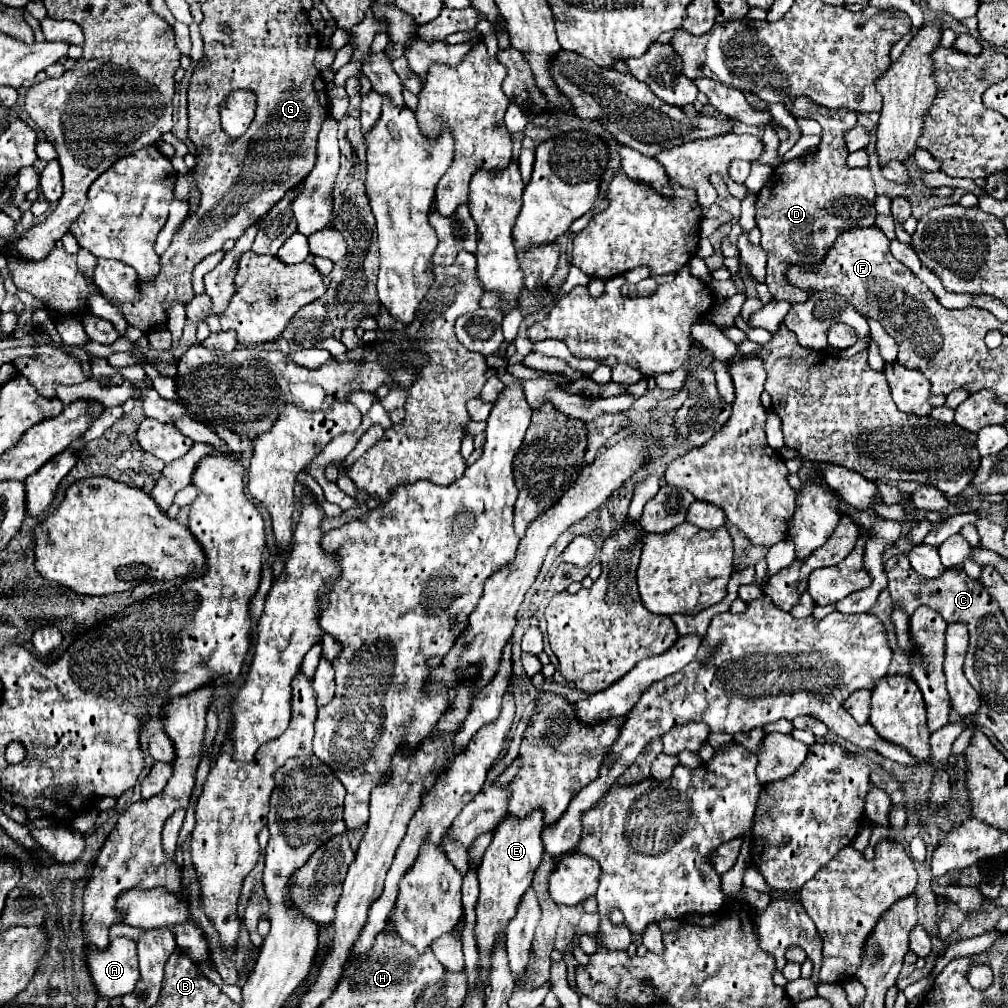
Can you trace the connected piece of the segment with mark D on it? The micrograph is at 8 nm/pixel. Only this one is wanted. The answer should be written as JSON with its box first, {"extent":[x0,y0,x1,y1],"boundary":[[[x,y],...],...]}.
{"extent":[757,98,875,302],"boundary":[[[797,98],[791,108],[797,118],[813,118],[823,126],[821,144],[815,154],[789,160],[773,170],[769,182],[757,194],[757,226],[761,230],[761,246],[767,252],[765,284],[775,300],[805,302],[809,292],[793,286],[787,280],[791,266],[819,266],[827,250],[843,230],[875,224],[875,186],[869,168],[849,168],[849,150],[843,134],[857,124],[857,114],[851,110],[823,110]]]}

